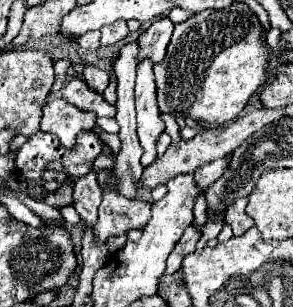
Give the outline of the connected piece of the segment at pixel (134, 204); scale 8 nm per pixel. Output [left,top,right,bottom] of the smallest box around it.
[93,191,149,241]

